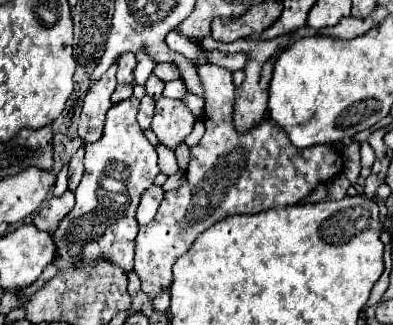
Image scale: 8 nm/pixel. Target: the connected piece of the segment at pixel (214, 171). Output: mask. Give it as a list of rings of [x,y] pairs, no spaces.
[[[199,65],[197,75],[203,85],[203,99],[205,99],[205,135],[203,139],[191,147],[191,163],[187,167],[185,183],[165,193],[159,211],[155,219],[139,229],[137,241],[135,241],[135,273],[139,275],[143,283],[143,291],[149,297],[157,297],[163,287],[169,287],[173,281],[173,265],[175,261],[189,251],[189,247],[195,243],[195,239],[209,229],[213,223],[229,217],[229,215],[255,215],[273,207],[283,205],[295,205],[305,195],[309,195],[319,183],[325,183],[333,179],[343,169],[343,159],[331,145],[315,145],[311,149],[295,149],[291,141],[287,141],[287,135],[277,125],[271,125],[271,121],[261,121],[251,133],[235,133],[231,125],[231,113],[233,113],[233,97],[235,97],[235,85],[233,85],[233,73],[219,65]]]

